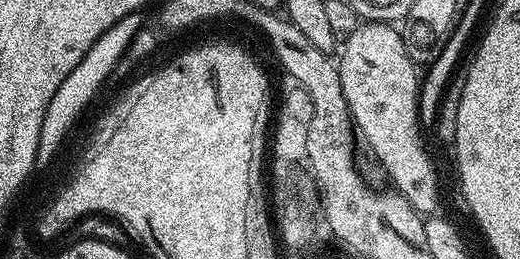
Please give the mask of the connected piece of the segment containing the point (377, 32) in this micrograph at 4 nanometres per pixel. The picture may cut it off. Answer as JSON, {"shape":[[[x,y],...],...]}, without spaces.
{"shape":[[[369,21],[366,23],[360,23],[353,32],[346,34],[345,40],[347,41],[343,45],[343,54],[338,54],[337,64],[339,67],[339,74],[341,75],[341,87],[345,91],[345,99],[347,100],[347,110],[351,113],[351,119],[354,128],[357,130],[358,136],[363,137],[367,140],[367,145],[371,148],[371,153],[373,156],[379,160],[379,165],[381,168],[387,172],[387,177],[392,181],[394,192],[401,194],[406,201],[408,201],[415,210],[421,215],[431,215],[436,212],[435,209],[439,205],[439,185],[435,182],[435,165],[431,162],[431,157],[427,154],[427,149],[423,146],[423,137],[419,134],[419,129],[421,130],[421,122],[419,119],[419,87],[421,84],[420,74],[415,74],[417,72],[417,66],[414,61],[412,61],[409,51],[405,51],[405,43],[403,42],[402,32],[394,24],[384,23],[382,21]]]}

